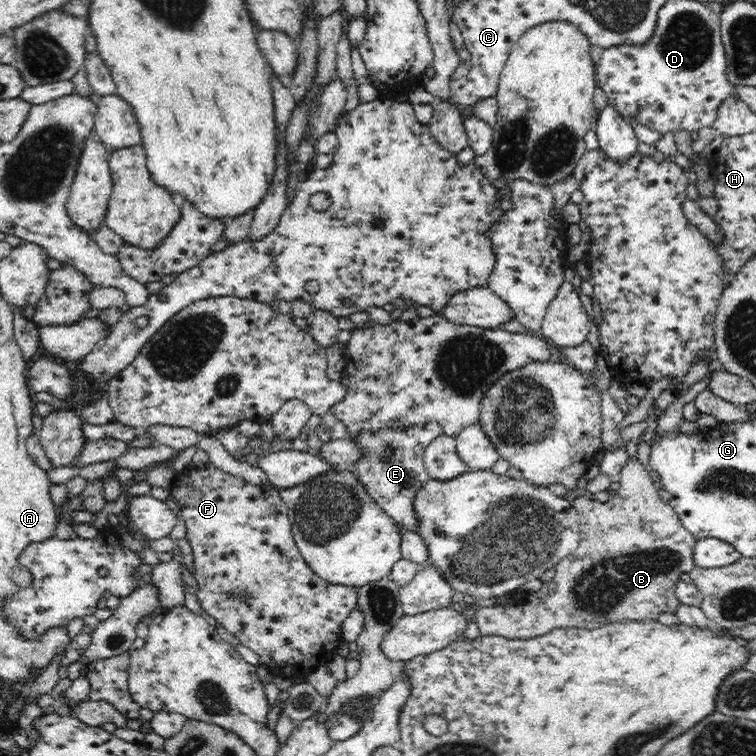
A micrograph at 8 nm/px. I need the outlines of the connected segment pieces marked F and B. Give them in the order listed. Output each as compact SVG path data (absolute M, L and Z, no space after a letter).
M208 463L203 468L195 467L190 464L180 474L180 478L175 485L174 499L180 506L180 514L185 522L186 535L185 539L191 546L189 550L193 556L192 574L196 579L198 589L195 590L196 598L200 601L202 608L216 620L219 626L225 628L230 634L234 634L239 638L239 642L244 646L253 650L260 656L261 662L266 666L272 666L276 670L280 670L282 674L288 676L291 680L309 674L311 669L322 666L329 662L331 658L337 654L336 650L344 643L341 634L341 628L344 619L357 606L357 587L347 587L344 585L331 585L328 581L320 578L306 564L303 556L299 553L299 548L293 537L292 525L289 519L288 507L280 497L280 490L276 490L271 486L271 490L266 490L266 486L256 486L251 482L247 482L242 477L237 477L230 473L226 473L218 469L213 464Z
M628 456L620 472L619 488L612 492L609 503L602 504L582 496L574 498L571 505L579 516L578 548L555 564L554 577L544 582L538 591L520 592L498 607L476 607L474 622L481 634L512 640L529 639L557 628L593 629L620 621L656 621L662 612L674 613L679 604L674 584L680 580L680 574L689 573L695 567L692 550L697 540L682 526L669 503L659 498L649 472L649 464Z

